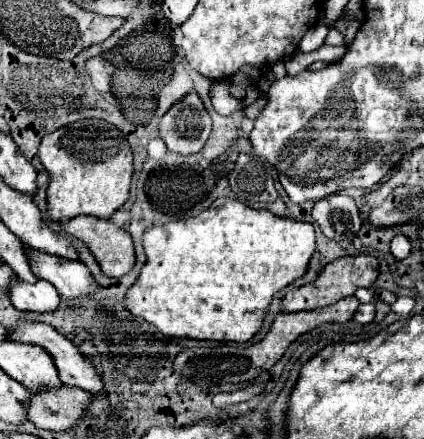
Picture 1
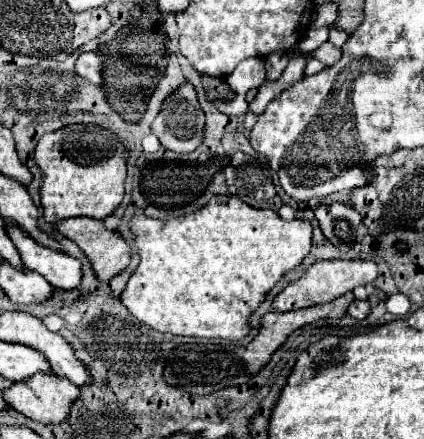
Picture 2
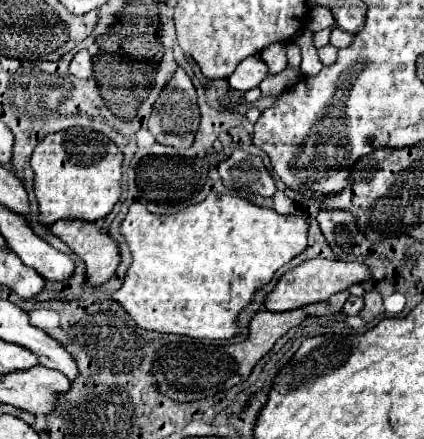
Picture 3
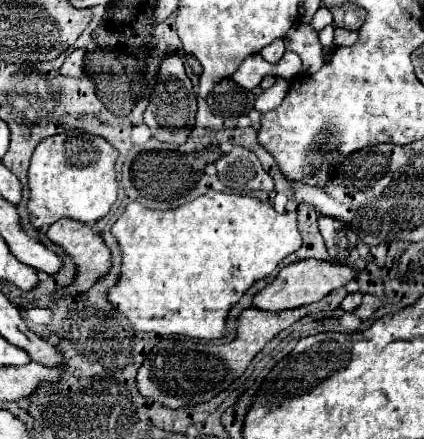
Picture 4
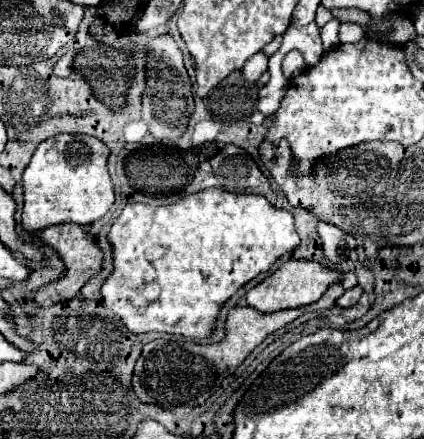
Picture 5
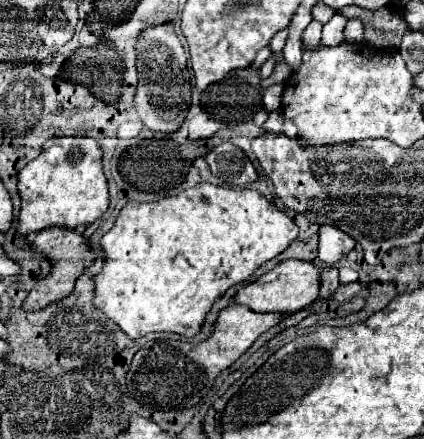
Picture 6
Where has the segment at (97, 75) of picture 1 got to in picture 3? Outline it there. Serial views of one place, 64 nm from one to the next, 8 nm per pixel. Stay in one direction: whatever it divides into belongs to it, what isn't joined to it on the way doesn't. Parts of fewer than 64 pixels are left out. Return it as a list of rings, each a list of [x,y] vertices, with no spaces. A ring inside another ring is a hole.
[[[86,49],[79,51],[69,65],[69,72],[80,79],[92,78],[92,55]]]

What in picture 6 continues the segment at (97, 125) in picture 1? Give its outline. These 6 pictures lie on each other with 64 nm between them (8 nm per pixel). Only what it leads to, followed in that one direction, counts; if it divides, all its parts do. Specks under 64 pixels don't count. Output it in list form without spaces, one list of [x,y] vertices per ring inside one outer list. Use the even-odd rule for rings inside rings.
[[[58,138],[42,146],[42,154],[18,172],[18,194],[24,206],[18,214],[18,234],[28,236],[42,228],[78,228],[98,220],[108,210],[108,184],[102,172],[102,150],[88,138]]]

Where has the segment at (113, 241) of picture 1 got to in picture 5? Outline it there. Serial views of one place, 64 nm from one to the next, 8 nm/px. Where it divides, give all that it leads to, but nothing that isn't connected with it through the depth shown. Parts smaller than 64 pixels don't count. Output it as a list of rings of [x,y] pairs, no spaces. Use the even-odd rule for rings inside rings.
[[[74,222],[50,226],[50,228],[42,230],[38,238],[40,238],[40,242],[42,242],[44,246],[50,246],[50,248],[60,256],[60,260],[62,260],[64,266],[66,266],[64,274],[62,274],[58,280],[54,280],[54,282],[50,282],[50,284],[46,284],[46,286],[42,286],[42,288],[36,292],[34,304],[36,304],[38,308],[48,308],[48,306],[54,306],[54,304],[58,304],[58,302],[70,300],[70,298],[74,298],[74,296],[80,292],[80,288],[86,284],[86,280],[100,270],[102,252],[98,250],[94,238],[88,236],[88,232],[86,232],[80,224],[74,224]]]

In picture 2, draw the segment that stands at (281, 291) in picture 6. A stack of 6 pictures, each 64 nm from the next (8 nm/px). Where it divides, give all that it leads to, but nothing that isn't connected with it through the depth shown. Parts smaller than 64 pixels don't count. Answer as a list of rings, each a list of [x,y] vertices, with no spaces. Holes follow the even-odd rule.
[[[320,260],[320,262],[314,262],[304,276],[284,286],[284,290],[274,298],[272,310],[288,312],[288,310],[300,310],[300,308],[332,302],[334,298],[346,292],[352,292],[356,286],[366,286],[374,282],[376,276],[378,276],[378,270],[372,260]]]

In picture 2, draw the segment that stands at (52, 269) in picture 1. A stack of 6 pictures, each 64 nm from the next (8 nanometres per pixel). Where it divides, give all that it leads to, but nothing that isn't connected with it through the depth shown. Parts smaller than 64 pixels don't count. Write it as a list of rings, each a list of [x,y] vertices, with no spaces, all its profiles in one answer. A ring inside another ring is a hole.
[[[4,224],[8,236],[14,240],[14,246],[20,252],[22,264],[40,276],[44,276],[54,288],[70,290],[80,284],[82,272],[80,272],[80,260],[64,254],[64,252],[52,252],[50,248],[44,248],[42,244],[36,244],[32,236],[28,236],[20,228],[12,228],[10,224]]]

